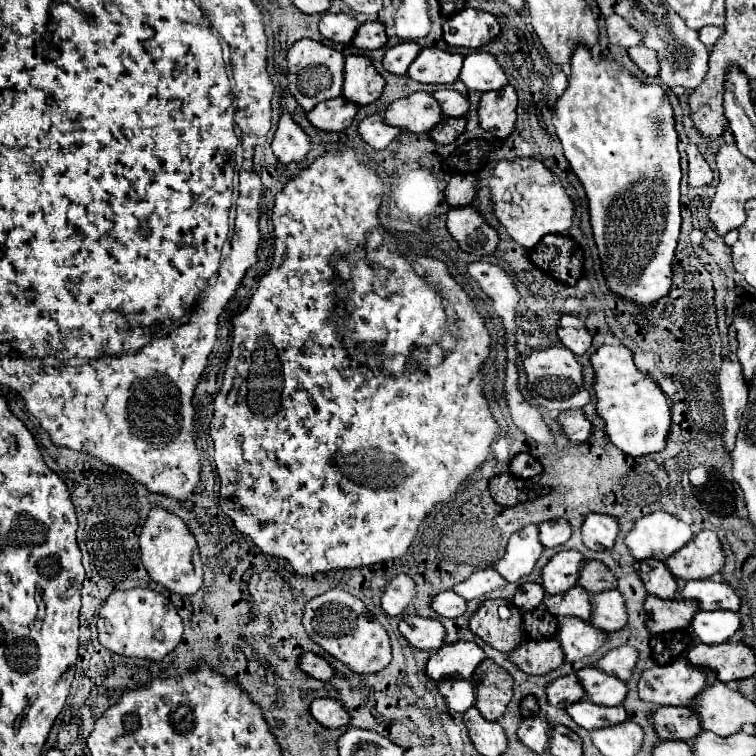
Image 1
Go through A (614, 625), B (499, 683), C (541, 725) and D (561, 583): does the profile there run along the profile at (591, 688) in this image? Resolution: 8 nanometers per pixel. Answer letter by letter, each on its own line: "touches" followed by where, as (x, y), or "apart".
A: apart
B: apart
C: apart
D: apart

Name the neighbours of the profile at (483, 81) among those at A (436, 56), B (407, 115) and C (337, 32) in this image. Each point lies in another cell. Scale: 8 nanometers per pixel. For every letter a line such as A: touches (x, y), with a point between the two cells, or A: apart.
A: touches (460, 67)
B: apart
C: apart

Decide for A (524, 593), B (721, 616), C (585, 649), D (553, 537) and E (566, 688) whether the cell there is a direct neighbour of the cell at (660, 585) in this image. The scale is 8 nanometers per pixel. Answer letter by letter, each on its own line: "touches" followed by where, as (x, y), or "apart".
A: apart
B: apart
C: apart
D: apart
E: apart

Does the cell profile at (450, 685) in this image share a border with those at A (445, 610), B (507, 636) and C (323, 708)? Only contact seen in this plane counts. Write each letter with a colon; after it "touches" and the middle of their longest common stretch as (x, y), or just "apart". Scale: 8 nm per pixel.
A: apart
B: apart
C: apart

